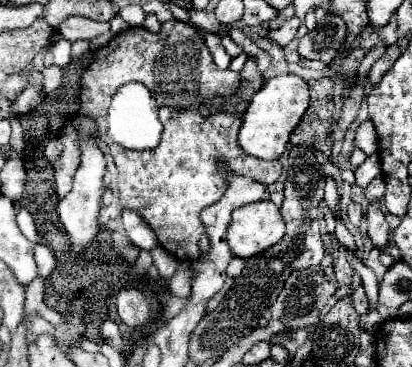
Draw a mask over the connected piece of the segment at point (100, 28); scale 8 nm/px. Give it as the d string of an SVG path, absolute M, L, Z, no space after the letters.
M69 16L67 20L61 22L59 32L65 40L75 42L75 40L93 40L95 36L107 34L109 22L97 22L91 18L83 18L83 16Z

